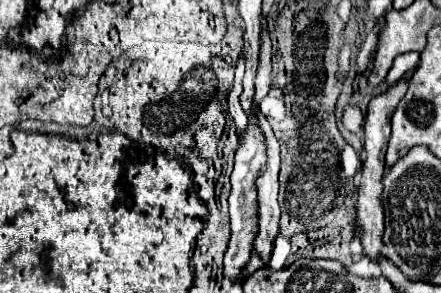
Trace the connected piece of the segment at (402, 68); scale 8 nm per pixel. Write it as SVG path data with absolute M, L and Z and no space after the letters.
M404 53L404 55L396 57L394 63L392 63L392 67L390 67L390 71L388 71L386 85L388 85L388 87L396 85L408 71L412 71L412 69L418 65L418 57L420 57L418 53Z

